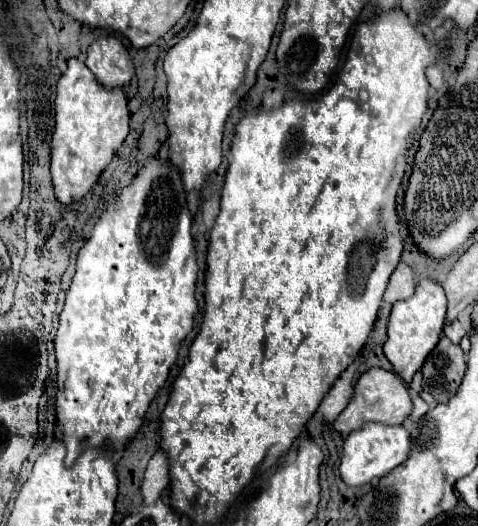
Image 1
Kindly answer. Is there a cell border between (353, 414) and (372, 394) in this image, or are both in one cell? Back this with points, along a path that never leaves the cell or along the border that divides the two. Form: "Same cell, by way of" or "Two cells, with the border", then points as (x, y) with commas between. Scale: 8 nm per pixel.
Same cell, by way of (360, 408)

